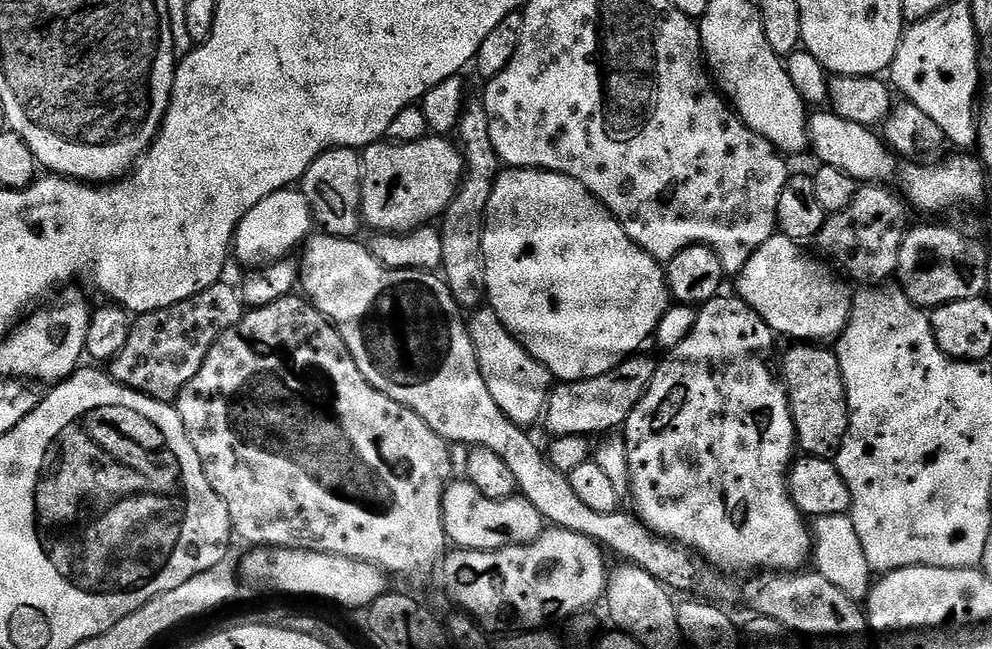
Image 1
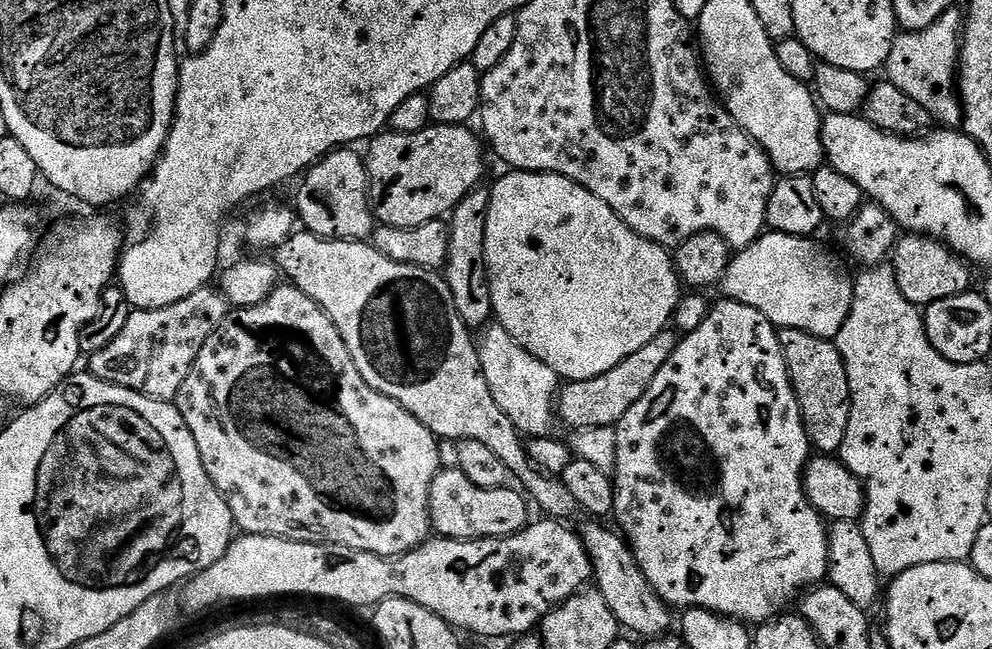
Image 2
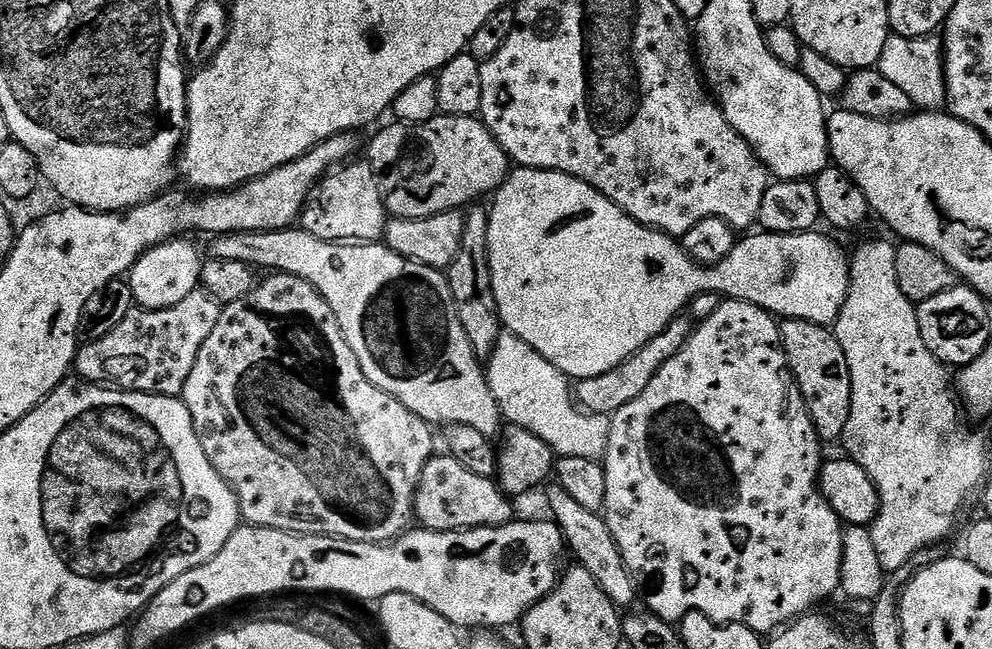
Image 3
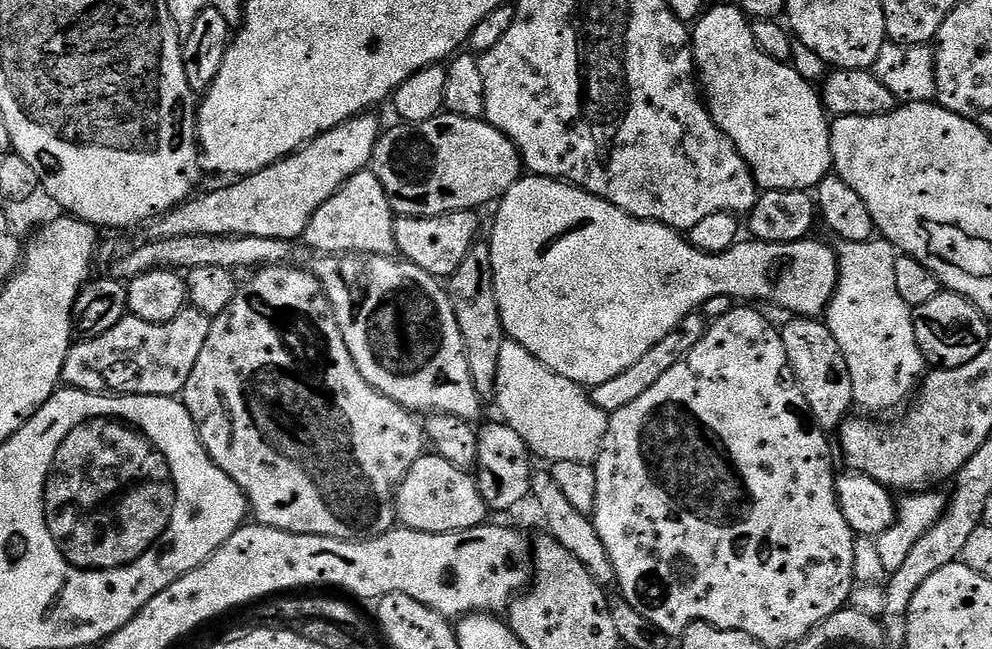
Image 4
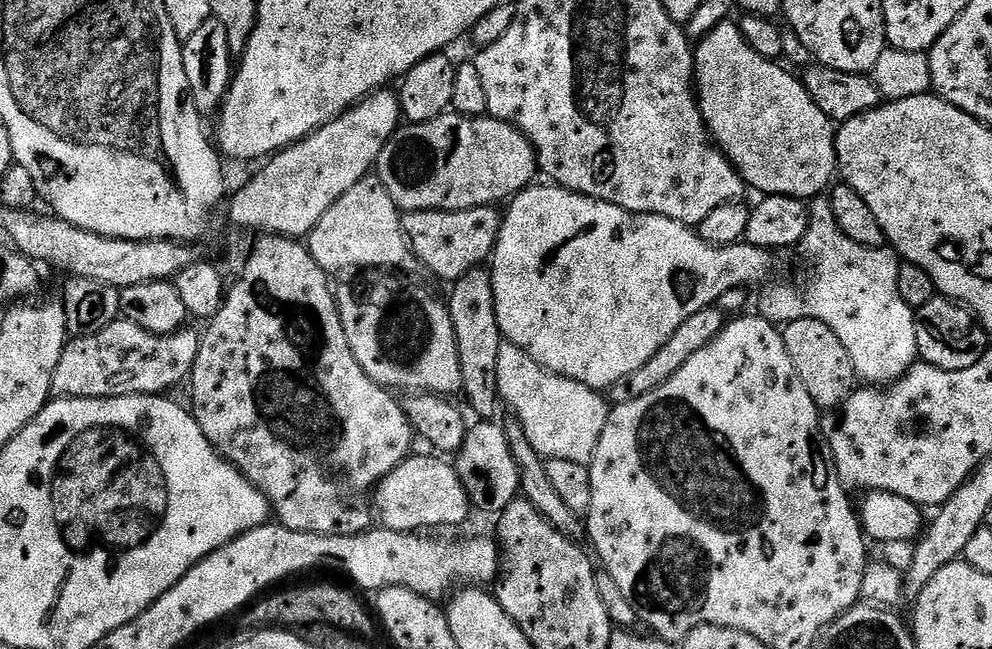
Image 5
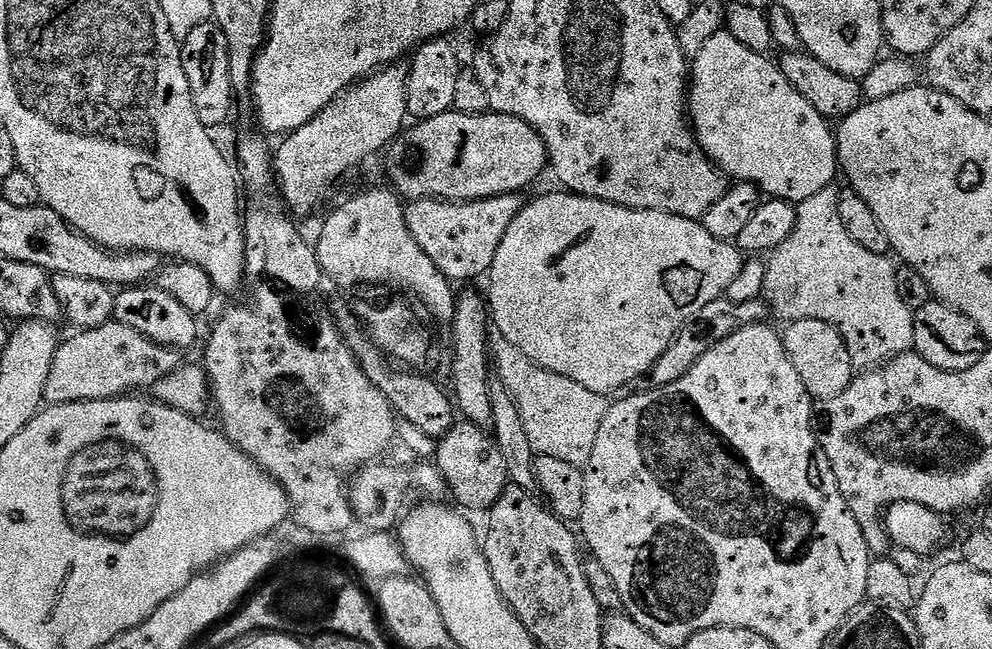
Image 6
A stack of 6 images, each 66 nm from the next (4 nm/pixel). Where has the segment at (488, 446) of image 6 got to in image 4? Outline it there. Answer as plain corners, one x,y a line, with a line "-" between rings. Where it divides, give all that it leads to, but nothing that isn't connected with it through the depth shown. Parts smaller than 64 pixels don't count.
497,422
488,424
478,432
478,458
474,469
474,479
482,498
486,502
489,513
508,512
516,508
525,499
529,499
532,491
532,474
534,457
528,451
526,442
518,438
518,434
509,424

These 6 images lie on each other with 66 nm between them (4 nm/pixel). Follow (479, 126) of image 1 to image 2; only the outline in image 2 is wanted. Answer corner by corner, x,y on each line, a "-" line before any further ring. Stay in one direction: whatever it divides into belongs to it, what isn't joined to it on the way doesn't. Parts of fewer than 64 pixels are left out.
481,186
466,194
462,202
450,213
448,224
448,263
442,269
442,275
450,286
454,298
454,310
470,330
480,330
493,319
492,299
488,285
488,267
486,266
486,214
490,210
490,191

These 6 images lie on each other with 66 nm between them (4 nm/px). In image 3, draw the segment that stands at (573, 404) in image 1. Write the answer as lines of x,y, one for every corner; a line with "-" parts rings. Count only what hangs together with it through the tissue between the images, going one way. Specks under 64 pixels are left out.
687,315
677,316
675,320
668,323
666,330
662,330
662,334
646,342
646,346
639,348
630,358
626,358
626,362
622,362
614,370
598,378
579,381
574,388
574,399
577,405
593,416
611,417
613,412
622,410
622,406
634,402
634,398
638,398
638,394
642,394
642,390
646,390
646,386
654,382
654,374
658,374
658,370
662,370
662,366
666,366
666,362
670,362
670,358
674,358
674,354
682,350
682,346
692,336
693,331
693,321

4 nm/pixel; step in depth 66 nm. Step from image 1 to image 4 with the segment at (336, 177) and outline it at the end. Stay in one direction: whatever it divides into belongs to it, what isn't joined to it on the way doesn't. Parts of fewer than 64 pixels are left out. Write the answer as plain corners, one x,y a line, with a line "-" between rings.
365,170
354,174
333,194
310,218
302,240
316,251
316,254
359,254
366,256
392,256
396,252
394,242
393,213
382,182

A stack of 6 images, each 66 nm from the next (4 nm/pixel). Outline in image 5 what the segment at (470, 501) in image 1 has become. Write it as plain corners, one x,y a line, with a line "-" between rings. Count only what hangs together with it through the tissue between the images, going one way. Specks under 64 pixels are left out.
409,455
408,459
395,468
386,478
382,478
374,489
374,512
379,523
383,527
395,532
419,533
421,530
432,530
428,528
452,528
455,524
460,524
470,513
468,495
458,478
455,467
448,464
447,459
439,455
417,456

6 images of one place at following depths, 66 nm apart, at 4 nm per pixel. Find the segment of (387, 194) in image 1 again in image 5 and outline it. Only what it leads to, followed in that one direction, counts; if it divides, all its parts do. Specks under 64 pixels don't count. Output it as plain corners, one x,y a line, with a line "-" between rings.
445,114
430,122
405,123
397,128
390,142
382,146
382,154
376,160
374,172
380,177
386,190
390,190
390,198
394,198
401,213
418,210
453,212
500,206
511,201
512,197
517,196
537,179
538,165
532,144
513,124
493,120
489,115

